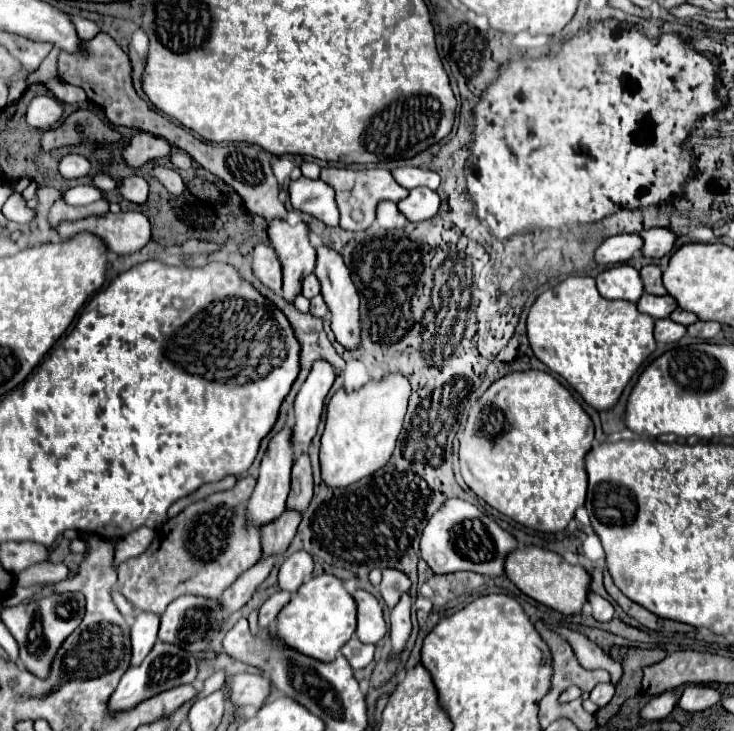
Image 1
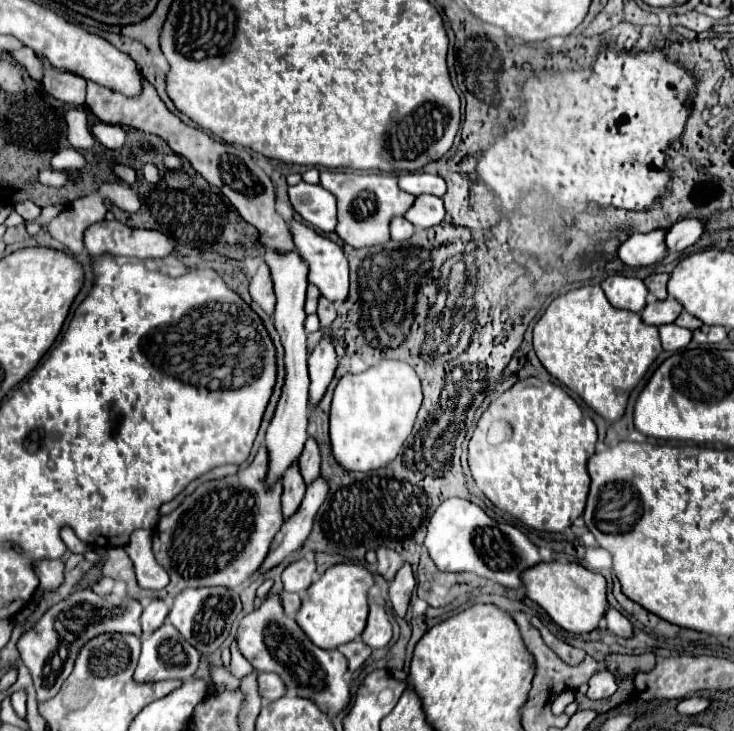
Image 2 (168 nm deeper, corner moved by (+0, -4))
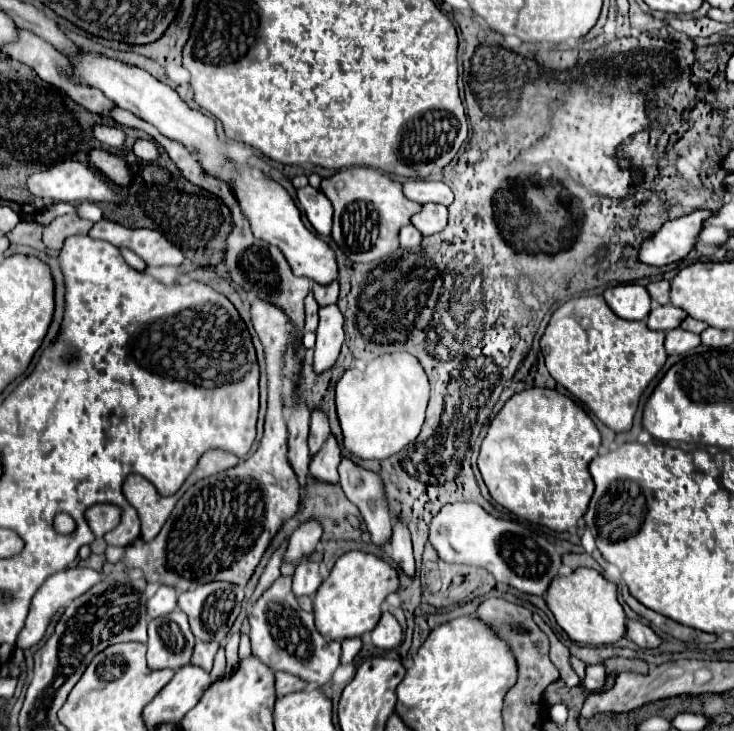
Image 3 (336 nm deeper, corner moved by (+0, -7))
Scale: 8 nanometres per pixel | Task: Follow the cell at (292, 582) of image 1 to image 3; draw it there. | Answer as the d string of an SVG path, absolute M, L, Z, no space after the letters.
M313 560L301 562L293 572L293 594L295 596L313 596L319 588L319 564Z

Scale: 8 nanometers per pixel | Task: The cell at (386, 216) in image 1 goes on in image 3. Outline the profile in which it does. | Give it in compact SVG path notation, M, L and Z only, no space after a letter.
M411 224L403 226L401 232L399 232L399 244L401 244L401 248L413 248L413 246L417 246L421 242L421 238L423 238L421 232L417 228L413 228Z

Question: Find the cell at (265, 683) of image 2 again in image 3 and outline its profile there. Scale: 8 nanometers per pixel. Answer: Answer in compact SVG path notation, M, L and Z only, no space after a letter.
M275 672L275 692L277 692L277 698L287 696L291 692L305 690L305 688L307 688L307 684L303 684L303 680L295 680L295 676L285 674L285 672Z

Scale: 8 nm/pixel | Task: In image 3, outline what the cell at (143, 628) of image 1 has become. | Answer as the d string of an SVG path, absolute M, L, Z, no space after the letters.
M159 586L159 590L155 592L155 596L147 602L147 614L149 618L159 618L165 614L171 614L177 606L177 592L175 588L167 588L167 586Z

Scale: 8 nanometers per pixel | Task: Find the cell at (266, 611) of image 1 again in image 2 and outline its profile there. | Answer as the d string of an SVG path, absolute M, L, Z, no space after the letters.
M283 591L283 607L285 607L285 613L287 615L295 615L297 611L299 611L299 607L301 607L301 601L299 601L299 595L297 593L287 593L287 591Z

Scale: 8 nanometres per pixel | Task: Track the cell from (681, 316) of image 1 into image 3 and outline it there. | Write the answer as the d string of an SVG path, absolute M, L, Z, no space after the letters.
M687 316L687 318L681 322L681 326L679 326L679 328L689 330L689 332L693 332L693 334L701 334L701 332L707 328L707 324L705 324L705 322L699 322L699 320L691 318L691 316Z

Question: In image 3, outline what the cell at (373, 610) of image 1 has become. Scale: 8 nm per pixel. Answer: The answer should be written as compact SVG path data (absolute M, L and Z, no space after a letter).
M383 612L379 624L371 632L371 642L381 650L391 650L401 644L401 638L403 638L403 632L395 616L389 612Z

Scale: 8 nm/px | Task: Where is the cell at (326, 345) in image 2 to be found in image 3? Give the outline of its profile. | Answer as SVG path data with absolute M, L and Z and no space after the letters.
M337 306L319 308L319 328L317 328L317 342L315 342L315 360L313 370L315 374L323 374L339 358L343 344L343 316Z

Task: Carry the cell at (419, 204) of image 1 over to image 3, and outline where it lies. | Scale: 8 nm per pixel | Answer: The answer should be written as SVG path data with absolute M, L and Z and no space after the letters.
M423 204L423 208L411 216L411 224L423 234L423 236L429 236L429 234L435 234L435 232L441 232L447 224L447 208L443 204Z

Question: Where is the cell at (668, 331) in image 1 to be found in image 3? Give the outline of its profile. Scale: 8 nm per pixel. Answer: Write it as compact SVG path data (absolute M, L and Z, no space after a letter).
M681 328L669 330L667 336L665 336L667 354L685 354L685 352L689 352L691 348L695 348L699 344L701 344L701 340L699 340L697 334L681 330Z

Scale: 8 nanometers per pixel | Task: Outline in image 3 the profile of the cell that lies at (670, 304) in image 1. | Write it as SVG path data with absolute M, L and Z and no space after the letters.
M665 304L665 306L655 306L649 316L647 316L647 326L651 330L661 330L661 332L669 332L673 328L677 328L683 320L685 320L687 312L681 308L675 308L673 304Z

